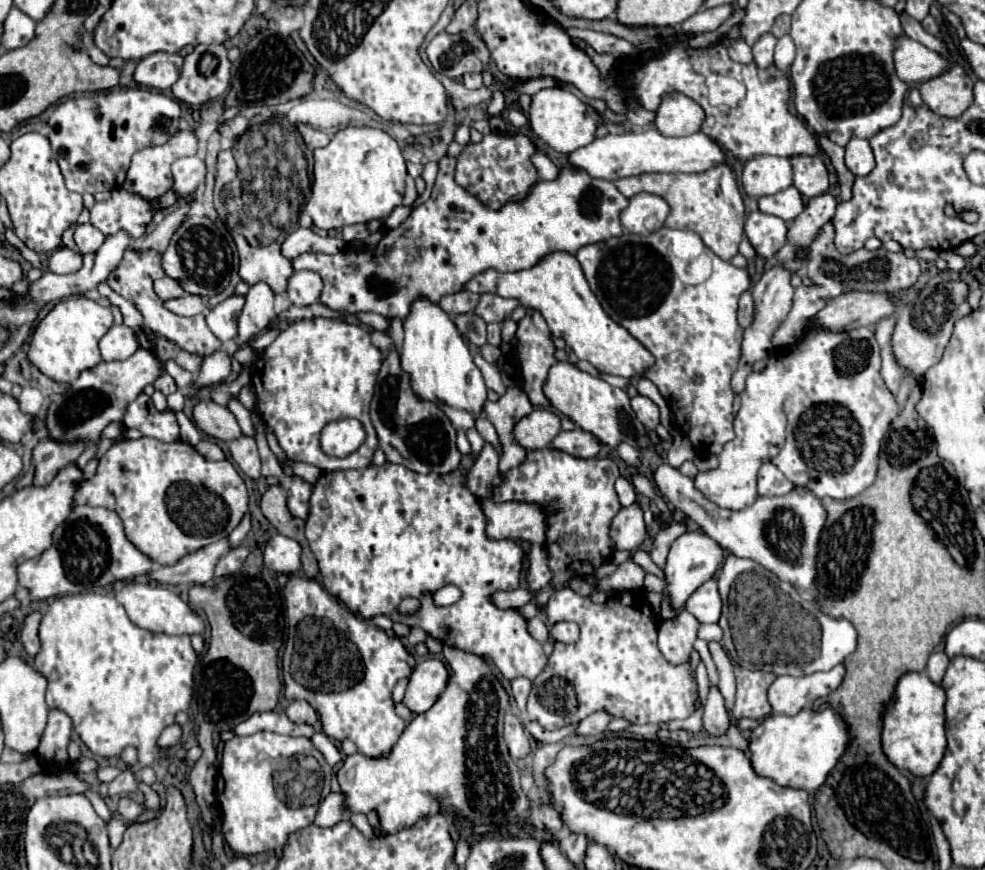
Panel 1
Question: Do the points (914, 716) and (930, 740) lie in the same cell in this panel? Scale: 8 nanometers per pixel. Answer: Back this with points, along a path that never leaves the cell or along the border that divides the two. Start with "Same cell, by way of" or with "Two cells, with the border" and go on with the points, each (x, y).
Same cell, by way of (921, 727)

